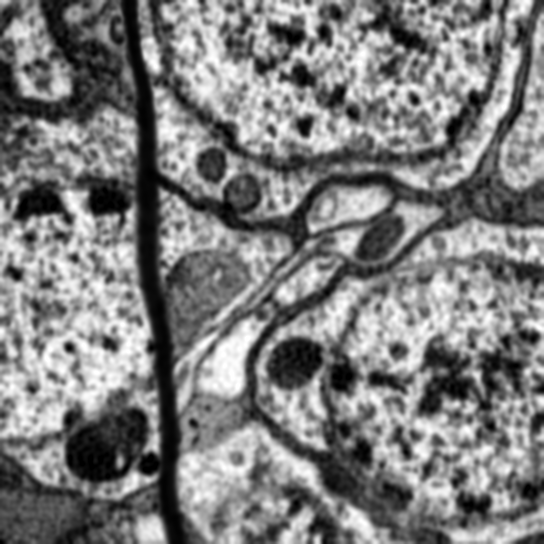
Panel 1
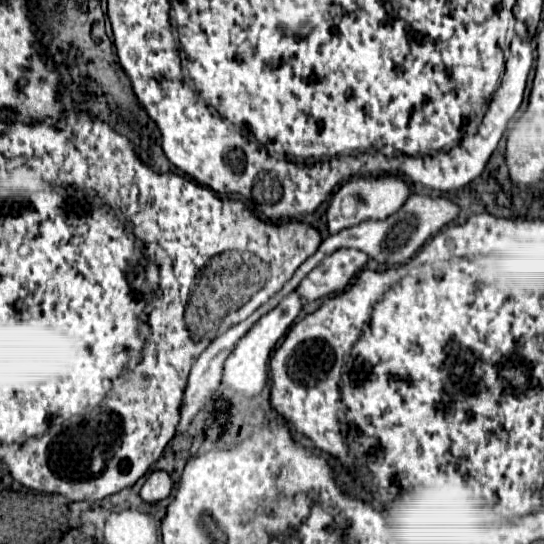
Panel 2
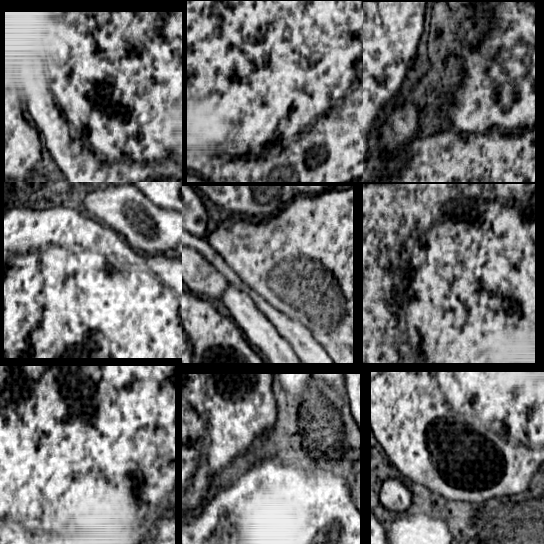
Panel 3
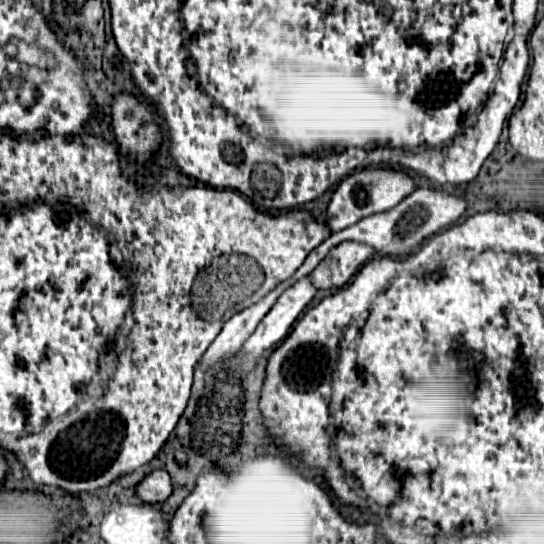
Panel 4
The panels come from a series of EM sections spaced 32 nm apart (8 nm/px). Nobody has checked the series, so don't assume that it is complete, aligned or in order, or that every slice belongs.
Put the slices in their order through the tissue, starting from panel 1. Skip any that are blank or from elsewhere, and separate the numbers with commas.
1, 2, 3, 4

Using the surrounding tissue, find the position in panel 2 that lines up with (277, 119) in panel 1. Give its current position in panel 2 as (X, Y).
(292, 118)

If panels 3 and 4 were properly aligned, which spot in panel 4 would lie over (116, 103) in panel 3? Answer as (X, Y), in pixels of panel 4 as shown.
(432, 92)

